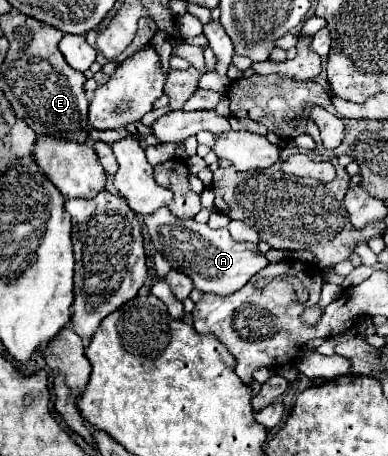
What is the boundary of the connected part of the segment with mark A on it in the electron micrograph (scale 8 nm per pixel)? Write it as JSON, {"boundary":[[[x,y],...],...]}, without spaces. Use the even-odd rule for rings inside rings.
{"boundary":[[[161,208],[157,210],[157,214],[145,218],[145,226],[155,248],[163,254],[171,268],[187,274],[193,280],[195,288],[199,288],[201,292],[231,296],[269,264],[267,258],[259,252],[257,244],[233,240],[227,228],[211,230],[207,224],[199,224],[193,218],[189,220],[175,218],[169,212],[169,208]]]}

